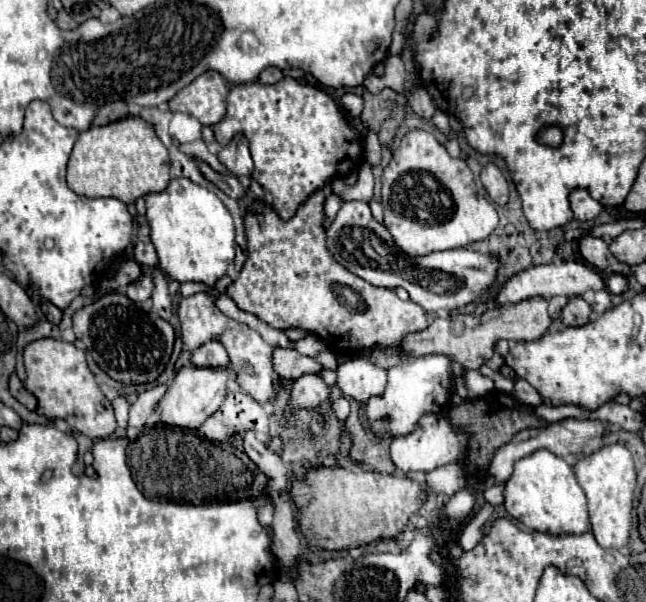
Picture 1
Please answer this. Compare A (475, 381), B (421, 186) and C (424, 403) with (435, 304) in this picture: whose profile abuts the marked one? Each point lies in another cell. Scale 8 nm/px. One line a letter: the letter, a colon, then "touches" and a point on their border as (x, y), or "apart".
A: apart
B: touches (412, 254)
C: apart

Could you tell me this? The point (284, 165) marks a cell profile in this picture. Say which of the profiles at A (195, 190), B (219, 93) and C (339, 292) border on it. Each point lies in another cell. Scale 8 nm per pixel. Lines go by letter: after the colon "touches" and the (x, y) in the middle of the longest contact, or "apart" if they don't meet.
A: apart
B: touches (226, 107)
C: touches (298, 208)

